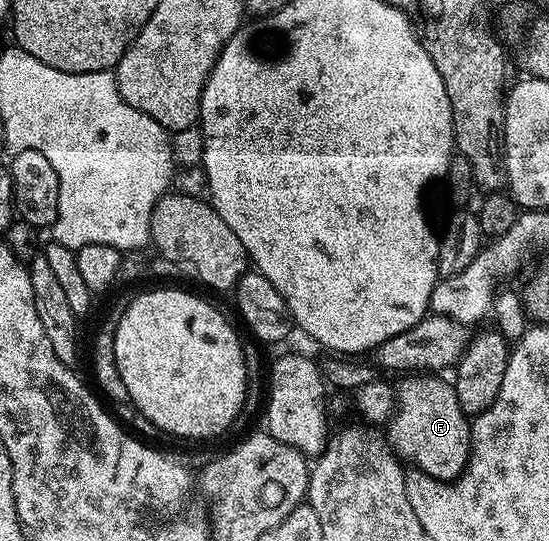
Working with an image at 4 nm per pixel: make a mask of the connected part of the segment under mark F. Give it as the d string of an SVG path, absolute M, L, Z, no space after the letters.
M422 373L403 379L396 394L394 418L388 424L388 442L394 454L433 479L457 479L470 460L471 420L462 412L453 382Z

